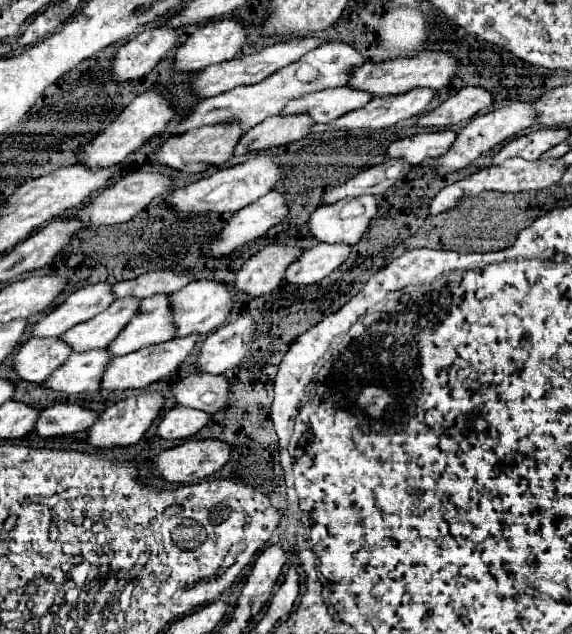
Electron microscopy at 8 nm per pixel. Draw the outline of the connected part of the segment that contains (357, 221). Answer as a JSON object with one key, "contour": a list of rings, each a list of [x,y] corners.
{"contour":[[[371,195],[337,201],[335,205],[319,207],[319,209],[315,209],[311,213],[311,217],[309,217],[309,235],[313,239],[317,239],[319,243],[347,243],[347,245],[355,245],[361,239],[361,235],[365,233],[365,229],[367,229],[369,221],[375,217],[375,213],[377,213],[377,201]]]}

